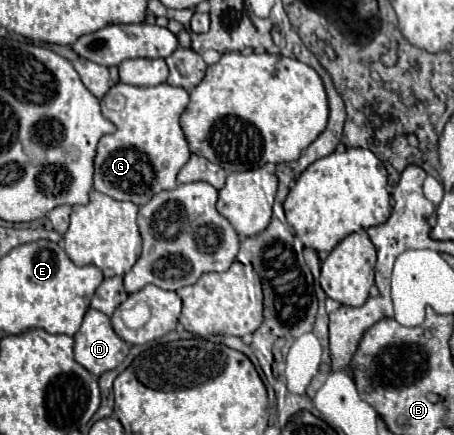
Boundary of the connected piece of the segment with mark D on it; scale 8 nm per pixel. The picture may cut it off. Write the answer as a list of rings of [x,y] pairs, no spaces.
[[[88,309],[84,323],[74,335],[74,359],[94,375],[116,369],[128,355],[130,345],[120,339],[110,323],[110,317]]]

